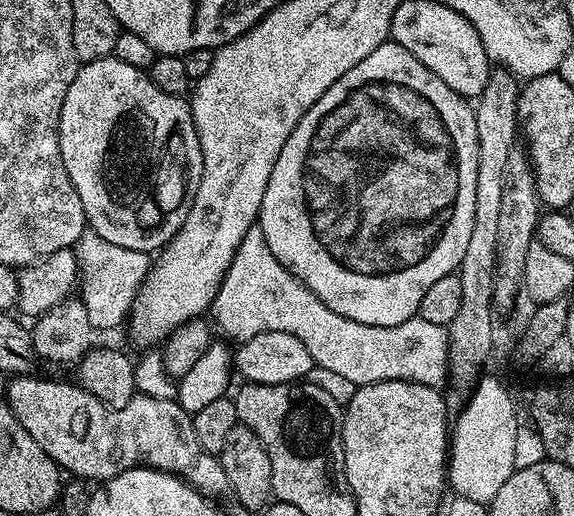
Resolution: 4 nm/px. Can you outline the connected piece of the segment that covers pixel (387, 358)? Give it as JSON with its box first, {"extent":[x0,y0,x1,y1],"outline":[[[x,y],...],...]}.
{"extent":[210,226,449,388],"outline":[[[253,226],[245,233],[229,269],[219,286],[217,297],[211,302],[210,314],[215,315],[213,323],[228,335],[228,340],[242,341],[249,337],[257,337],[257,333],[280,331],[293,333],[307,346],[316,365],[325,369],[333,369],[336,373],[355,383],[356,387],[364,387],[370,383],[381,381],[409,381],[430,387],[442,388],[449,379],[447,366],[447,327],[433,325],[420,317],[401,321],[401,325],[378,327],[377,325],[361,325],[361,321],[353,321],[349,317],[341,317],[329,309],[308,287],[299,280],[273,253],[269,253],[269,245],[265,245],[265,233],[259,226]]]}

